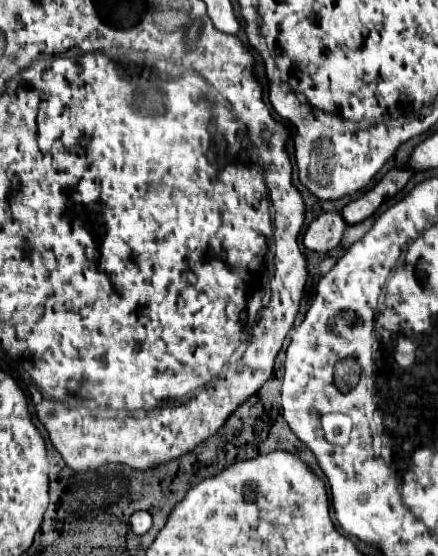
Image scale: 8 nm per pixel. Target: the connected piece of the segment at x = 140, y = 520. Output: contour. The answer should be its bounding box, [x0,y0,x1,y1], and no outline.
[129,511,153,535]

